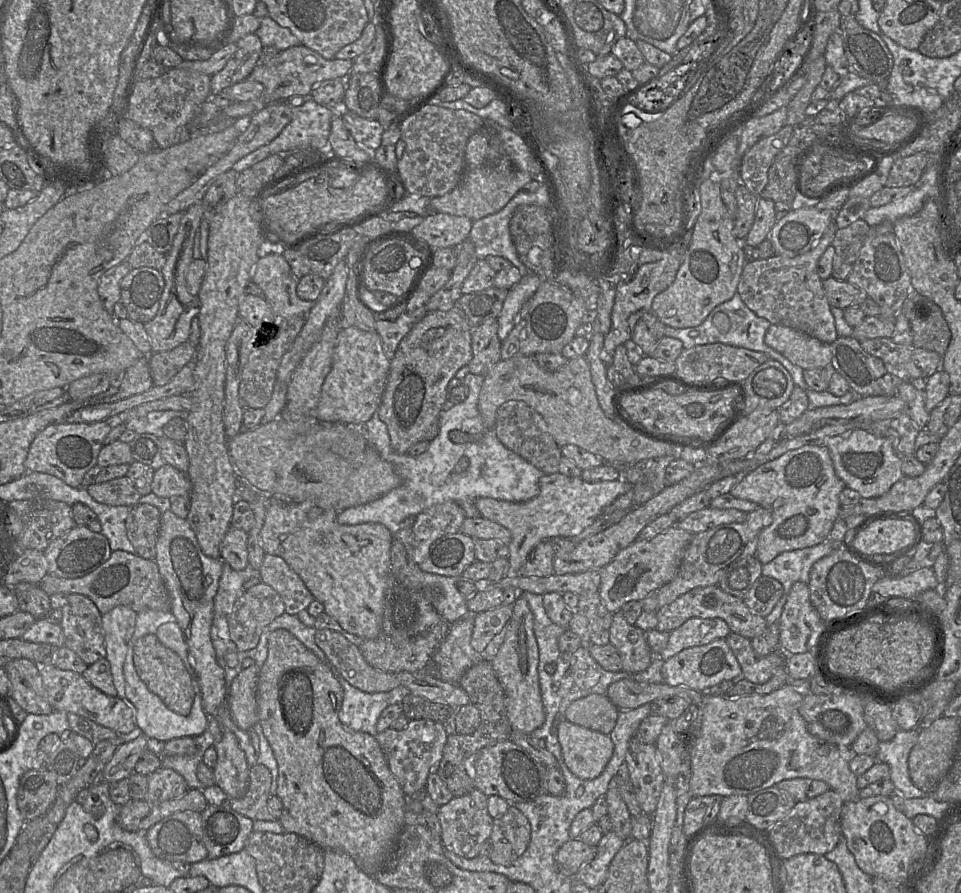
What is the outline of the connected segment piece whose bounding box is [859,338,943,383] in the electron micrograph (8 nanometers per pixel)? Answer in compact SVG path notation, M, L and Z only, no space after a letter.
M872 338L859 341L870 355L880 358L887 371L899 381L924 383L939 369L943 357L935 351L902 345L892 338Z

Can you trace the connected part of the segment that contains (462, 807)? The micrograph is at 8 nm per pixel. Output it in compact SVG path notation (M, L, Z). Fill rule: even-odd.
M476 788L465 795L454 796L447 804L439 807L437 815L445 850L461 857L472 859L478 856L481 845L491 837L494 818L488 811L488 796Z

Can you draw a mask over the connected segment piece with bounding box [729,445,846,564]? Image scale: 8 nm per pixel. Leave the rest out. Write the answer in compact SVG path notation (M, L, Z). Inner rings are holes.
M803 446L788 451L740 478L739 483L729 493L735 498L756 503L759 507L769 510L773 516L772 523L758 536L755 556L762 564L769 563L782 552L811 547L828 539L839 517L841 509L839 496L846 484L836 475L827 447Z

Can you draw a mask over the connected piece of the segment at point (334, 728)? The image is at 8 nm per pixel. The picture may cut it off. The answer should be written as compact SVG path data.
M285 629L273 631L268 639L268 655L259 671L256 701L258 722L264 736L271 746L278 765L277 796L283 803L283 812L279 823L286 832L295 833L315 843L322 849L331 849L349 855L356 865L367 875L375 876L389 866L389 859L396 849L397 839L405 824L406 795L398 780L390 771L387 758L375 736L354 731L343 725L339 720L344 690L329 666L303 645L292 633Z

